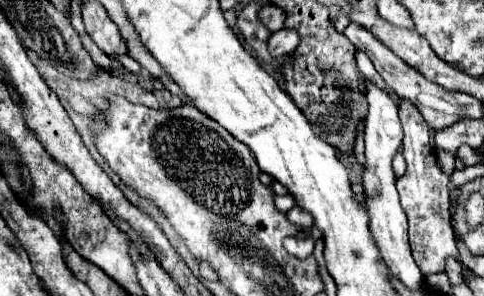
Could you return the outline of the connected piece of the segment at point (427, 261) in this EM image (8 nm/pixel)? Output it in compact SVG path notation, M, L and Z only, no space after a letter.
M401 99L399 117L403 123L403 155L407 161L407 173L397 179L397 191L401 197L401 207L409 219L409 243L415 263L419 265L423 275L443 273L447 267L447 259L453 257L461 263L457 253L455 235L449 223L449 175L441 171L437 165L433 147L431 147L431 129L425 125L421 111L409 99Z

